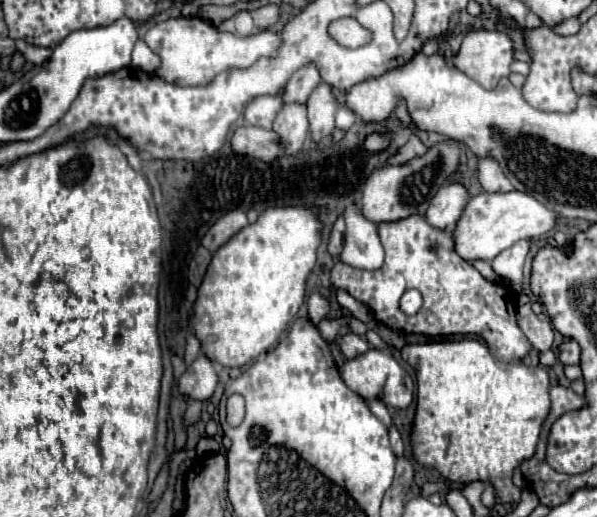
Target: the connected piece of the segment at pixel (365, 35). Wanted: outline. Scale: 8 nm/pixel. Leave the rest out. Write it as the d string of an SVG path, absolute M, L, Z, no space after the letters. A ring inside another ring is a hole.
M345 17L335 23L331 23L329 33L345 47L349 47L349 42L369 42L371 41L371 32L363 29L355 19Z

